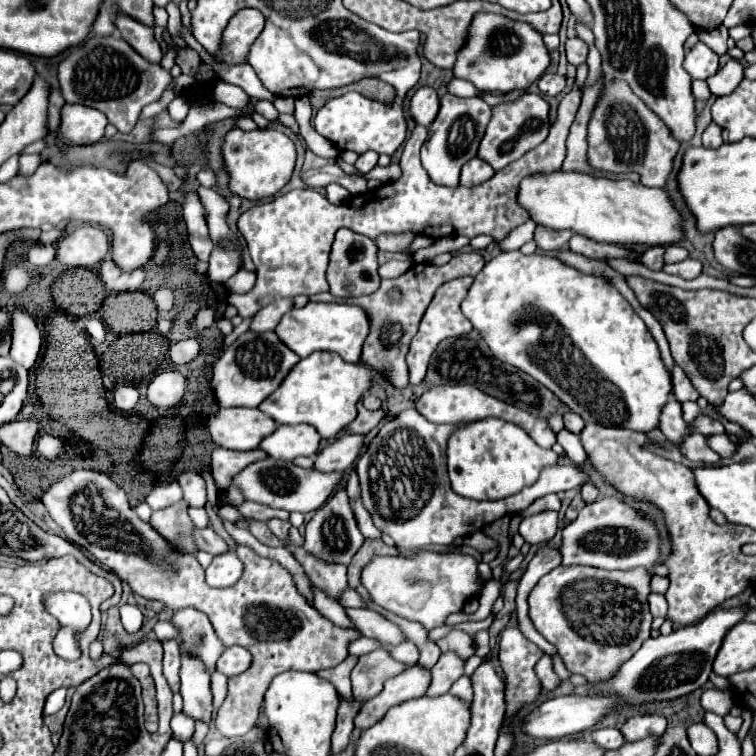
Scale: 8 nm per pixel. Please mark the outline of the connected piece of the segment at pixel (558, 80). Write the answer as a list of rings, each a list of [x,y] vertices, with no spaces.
[[[543,74],[539,78],[539,90],[543,96],[557,96],[565,88],[565,78],[559,74]]]

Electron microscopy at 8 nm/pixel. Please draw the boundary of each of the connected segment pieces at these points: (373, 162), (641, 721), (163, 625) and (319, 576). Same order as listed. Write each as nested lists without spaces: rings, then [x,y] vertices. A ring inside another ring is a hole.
[[[369,150],[369,152],[365,152],[365,154],[359,156],[359,160],[355,162],[355,168],[357,168],[359,172],[369,172],[371,168],[377,166],[377,158],[379,158],[379,154],[373,152],[373,150]]]
[[[637,714],[631,716],[623,726],[621,732],[625,740],[641,740],[641,736],[661,734],[667,728],[667,720],[659,714]]]
[[[157,622],[155,624],[155,636],[159,640],[169,640],[169,638],[177,638],[177,628],[171,622]]]
[[[291,546],[291,550],[297,556],[297,560],[303,564],[311,582],[317,588],[321,588],[327,596],[339,602],[341,594],[349,588],[347,568],[341,568],[341,564],[317,564],[317,560],[309,560],[309,556],[305,556],[305,552],[301,552],[299,548]]]

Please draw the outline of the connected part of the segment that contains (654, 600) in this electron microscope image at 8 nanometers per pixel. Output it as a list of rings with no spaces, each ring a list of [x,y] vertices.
[[[651,592],[649,596],[649,606],[651,606],[651,614],[653,616],[667,616],[667,600],[663,594],[657,594],[657,592]]]

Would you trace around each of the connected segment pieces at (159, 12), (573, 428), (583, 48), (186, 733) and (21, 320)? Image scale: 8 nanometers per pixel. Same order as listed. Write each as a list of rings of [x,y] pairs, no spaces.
[[[155,8],[153,10],[155,16],[155,28],[157,28],[157,40],[161,40],[161,32],[167,26],[167,10],[165,8]]]
[[[573,412],[563,414],[563,420],[565,420],[565,428],[567,428],[569,432],[573,432],[573,434],[579,434],[579,432],[583,430],[583,426],[585,426],[585,422],[581,420],[581,416],[577,416],[577,414],[573,414]]]
[[[569,38],[565,42],[565,52],[567,52],[567,62],[573,64],[573,66],[579,66],[579,64],[585,64],[587,60],[587,44],[581,40],[581,38]]]
[[[179,712],[171,720],[171,730],[173,730],[173,738],[177,738],[179,742],[185,744],[195,732],[195,722],[189,720],[189,716],[185,716],[183,712]]]
[[[13,310],[11,328],[13,328],[11,358],[29,370],[39,356],[39,350],[43,344],[43,332],[37,320],[25,310]]]

